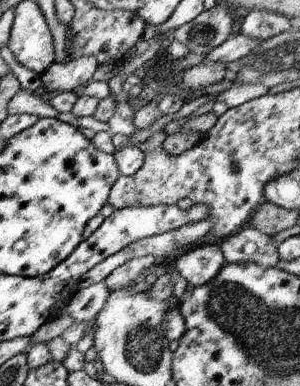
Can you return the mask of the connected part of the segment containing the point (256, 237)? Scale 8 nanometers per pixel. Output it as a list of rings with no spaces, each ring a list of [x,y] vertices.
[[[246,226],[239,233],[229,235],[219,243],[226,263],[255,263],[269,269],[275,267],[279,260],[280,248],[277,248],[271,236]]]

